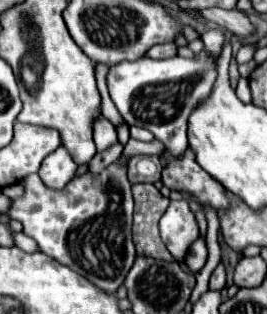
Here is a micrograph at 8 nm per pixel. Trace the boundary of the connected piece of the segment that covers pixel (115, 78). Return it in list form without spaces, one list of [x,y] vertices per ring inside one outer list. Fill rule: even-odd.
[[[207,25],[201,31],[201,41],[203,51],[191,59],[179,55],[161,61],[141,57],[135,61],[121,61],[121,65],[113,65],[107,75],[109,95],[125,123],[149,129],[155,139],[159,139],[173,153],[173,157],[181,155],[187,149],[189,115],[201,101],[209,97],[217,79],[217,59],[221,57],[221,51],[227,43],[225,31],[217,25]]]

